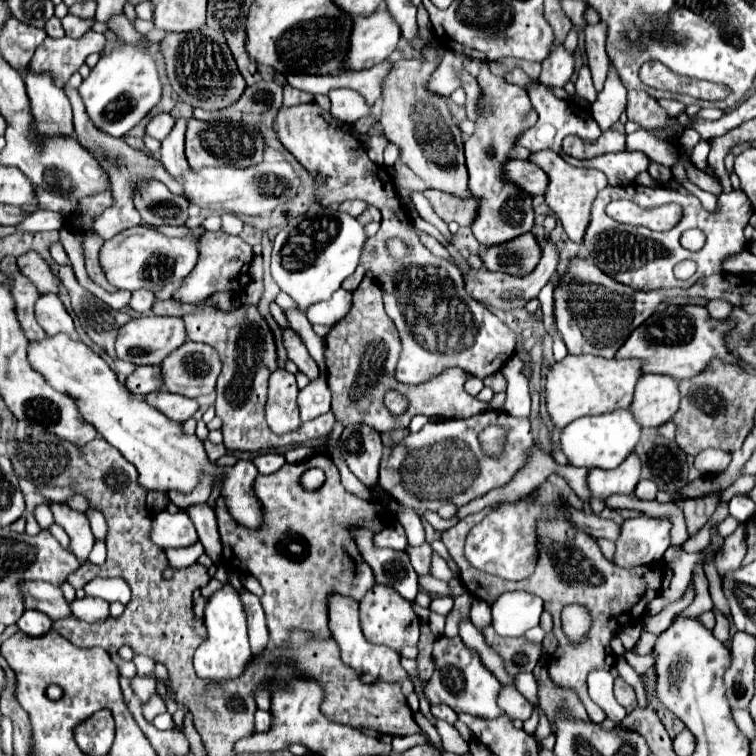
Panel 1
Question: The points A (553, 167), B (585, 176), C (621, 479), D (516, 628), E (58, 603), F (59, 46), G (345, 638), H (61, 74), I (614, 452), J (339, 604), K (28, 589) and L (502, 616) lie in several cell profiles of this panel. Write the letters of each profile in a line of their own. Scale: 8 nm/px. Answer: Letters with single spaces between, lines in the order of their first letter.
A B
C
D L
E K
F H
G J
I

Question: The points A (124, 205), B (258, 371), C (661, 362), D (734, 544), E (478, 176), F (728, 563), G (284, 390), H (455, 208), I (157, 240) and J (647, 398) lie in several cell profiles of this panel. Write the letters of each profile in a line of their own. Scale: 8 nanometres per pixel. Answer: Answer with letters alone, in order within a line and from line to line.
A
B
C
D F
E
G
H
I
J

